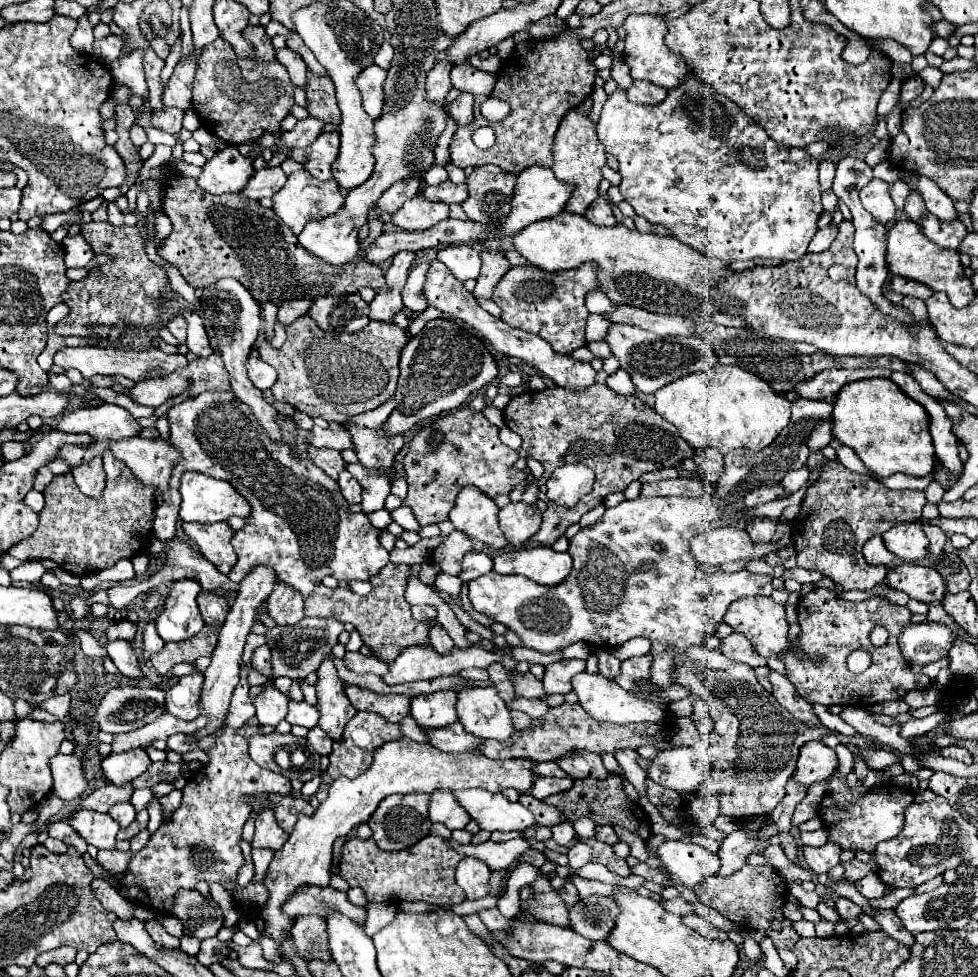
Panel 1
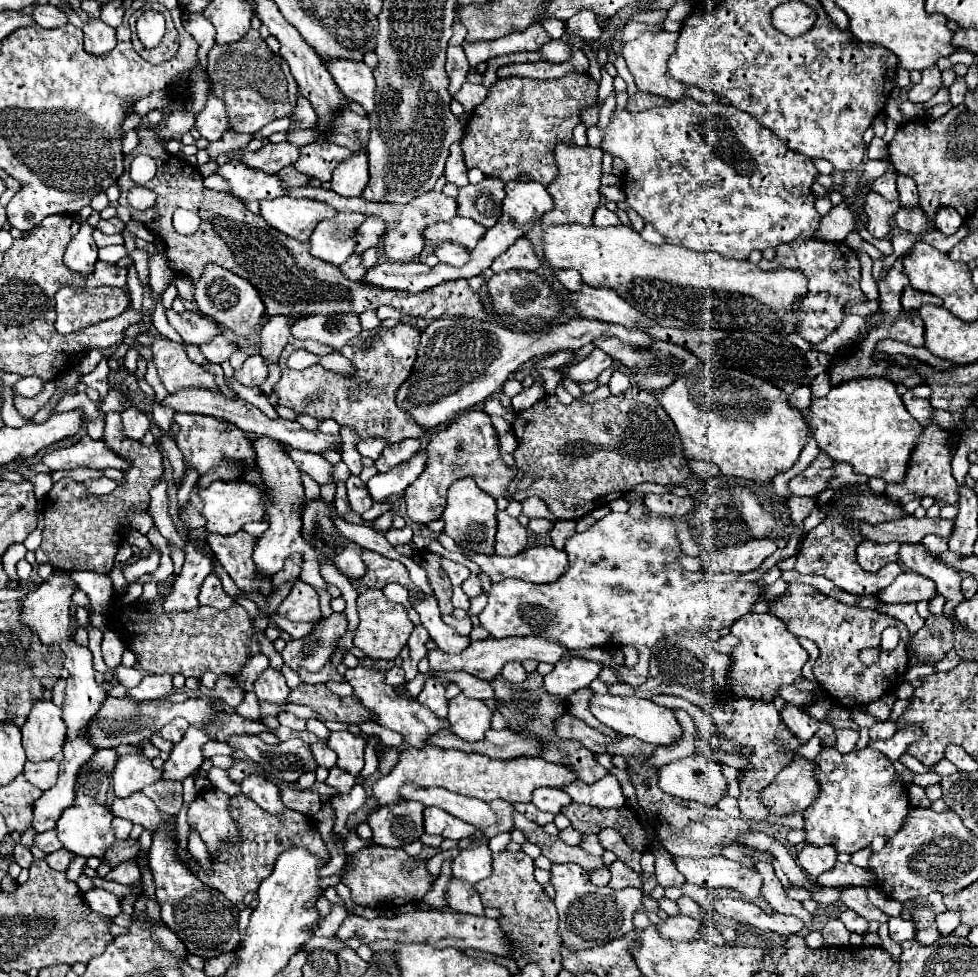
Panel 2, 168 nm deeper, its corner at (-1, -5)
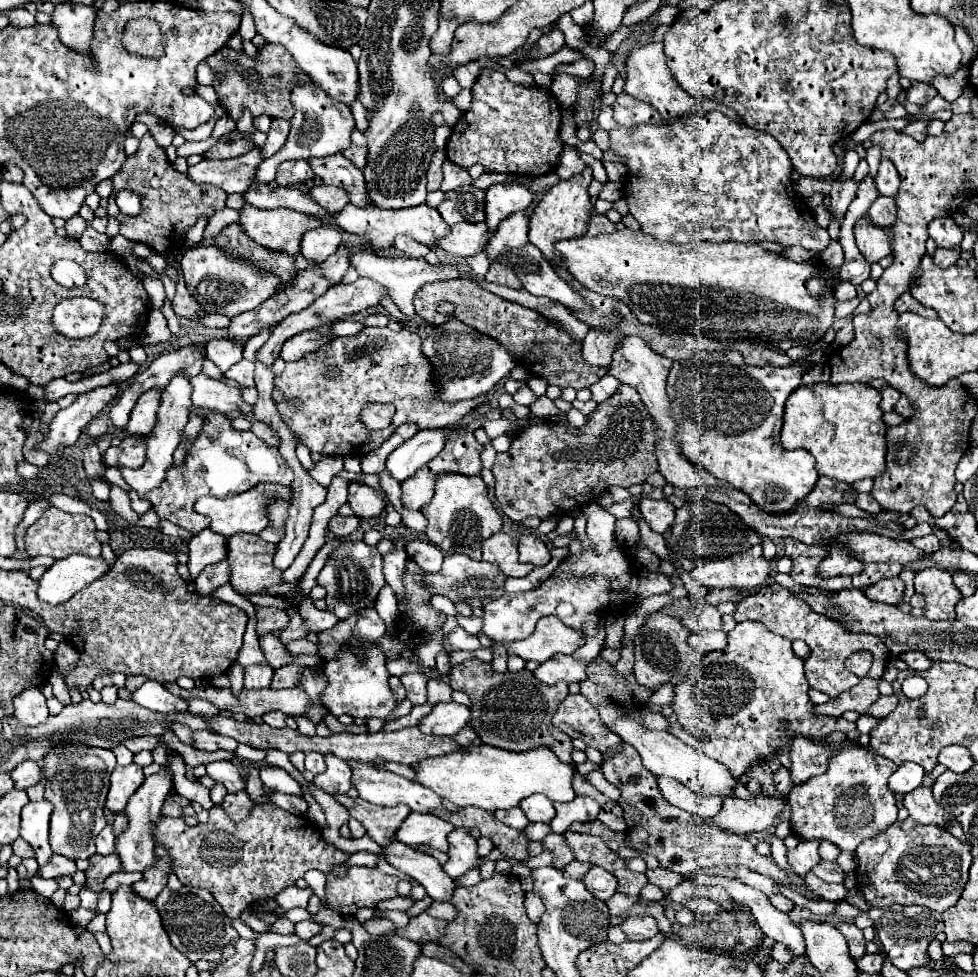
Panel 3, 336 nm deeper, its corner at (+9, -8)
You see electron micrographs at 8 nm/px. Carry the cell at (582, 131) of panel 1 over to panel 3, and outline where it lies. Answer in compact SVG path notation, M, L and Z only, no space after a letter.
M586 166L584 172L568 178L568 180L560 180L556 186L552 186L542 200L538 202L538 206L534 208L532 216L530 216L530 242L542 250L544 258L550 262L558 262L560 256L554 250L554 242L562 240L562 238L578 238L582 234L586 234L588 228L588 218L590 218L590 196L588 196L588 184L592 182L592 168Z

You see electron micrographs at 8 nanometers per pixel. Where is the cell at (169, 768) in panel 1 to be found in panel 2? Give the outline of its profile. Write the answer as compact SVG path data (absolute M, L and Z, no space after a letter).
M156 781L150 787L142 791L146 797L150 797L164 813L176 815L182 807L182 783L180 781Z

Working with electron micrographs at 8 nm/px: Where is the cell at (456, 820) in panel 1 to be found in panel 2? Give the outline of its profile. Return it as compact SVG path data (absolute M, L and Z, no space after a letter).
M426 807L424 809L424 831L428 835L440 835L442 839L466 839L476 833L476 827L460 821L458 817L452 817L450 813L438 809L438 807Z

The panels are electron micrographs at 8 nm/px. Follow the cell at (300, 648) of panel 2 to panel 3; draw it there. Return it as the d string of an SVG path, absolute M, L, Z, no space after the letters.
M344 540L342 546L328 556L322 572L318 574L318 584L328 592L328 610L336 614L340 620L346 620L356 610L370 606L376 600L380 588L386 584L382 566L382 556L374 546L368 546L362 540Z

